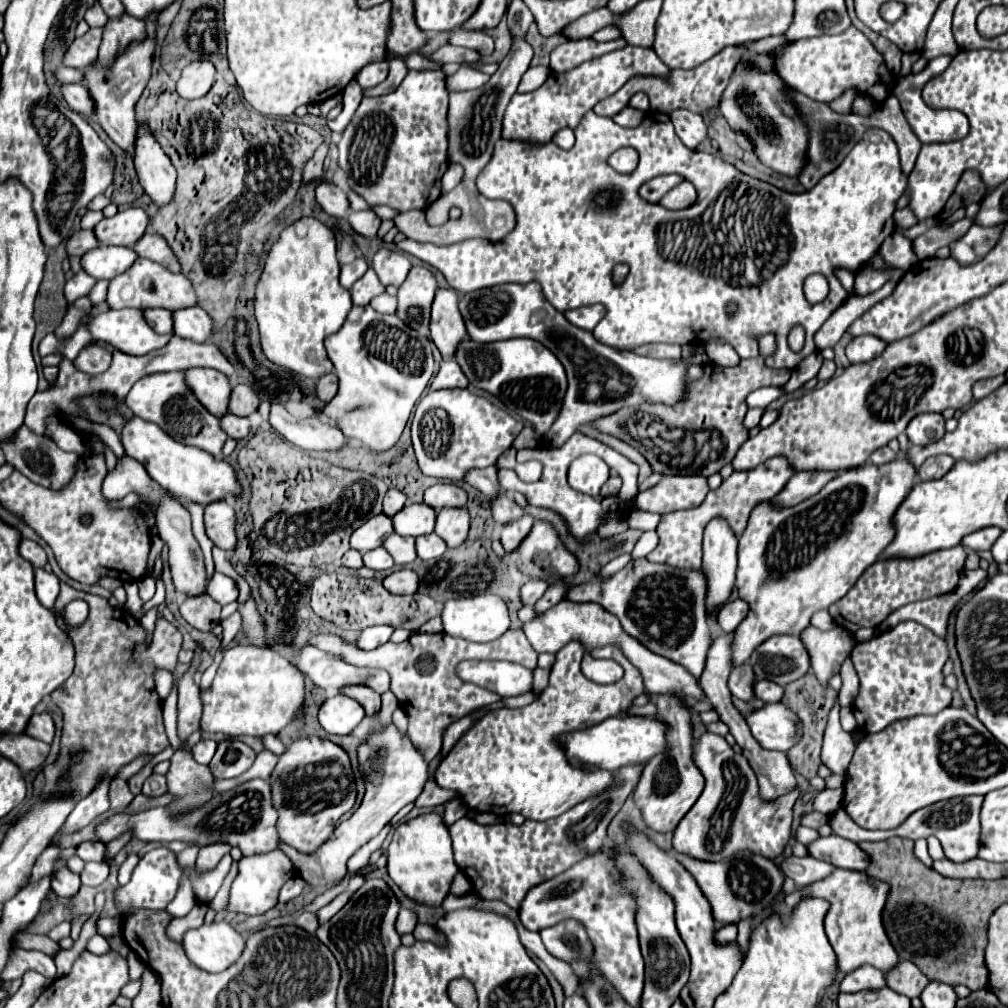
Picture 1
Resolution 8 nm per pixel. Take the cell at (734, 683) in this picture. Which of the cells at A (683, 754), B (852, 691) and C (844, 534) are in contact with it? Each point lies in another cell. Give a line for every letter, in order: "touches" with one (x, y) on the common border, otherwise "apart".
A: apart
B: apart
C: touches (740, 664)

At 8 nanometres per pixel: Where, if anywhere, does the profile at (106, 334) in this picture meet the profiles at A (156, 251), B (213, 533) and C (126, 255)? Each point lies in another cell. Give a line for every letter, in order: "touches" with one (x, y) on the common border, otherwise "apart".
A: apart
B: apart
C: apart

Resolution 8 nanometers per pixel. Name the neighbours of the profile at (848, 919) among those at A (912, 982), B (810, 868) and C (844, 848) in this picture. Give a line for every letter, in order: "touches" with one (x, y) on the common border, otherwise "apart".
A: touches (893, 967)
B: touches (819, 880)
C: touches (850, 869)

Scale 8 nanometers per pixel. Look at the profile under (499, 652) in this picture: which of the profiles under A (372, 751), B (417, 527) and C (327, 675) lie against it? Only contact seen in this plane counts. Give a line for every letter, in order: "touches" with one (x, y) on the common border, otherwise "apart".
A: touches (417, 748)
B: apart
C: touches (346, 661)

